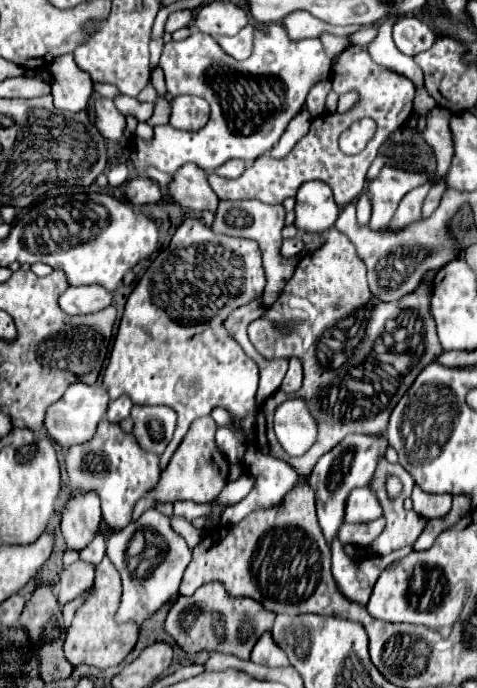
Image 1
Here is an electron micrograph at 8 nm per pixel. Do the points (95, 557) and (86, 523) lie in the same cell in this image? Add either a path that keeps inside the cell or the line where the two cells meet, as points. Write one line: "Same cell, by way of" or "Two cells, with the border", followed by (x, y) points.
Two cells, with the border (79, 552), (81, 550), (84, 550), (87, 546), (89, 546), (89, 544), (93, 541), (94, 535), (98, 534), (98, 531), (102, 531)

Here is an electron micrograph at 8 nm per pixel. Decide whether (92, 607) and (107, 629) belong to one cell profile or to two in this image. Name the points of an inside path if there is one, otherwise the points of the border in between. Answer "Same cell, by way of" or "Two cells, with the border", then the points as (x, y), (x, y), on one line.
Same cell, by way of (98, 620)

